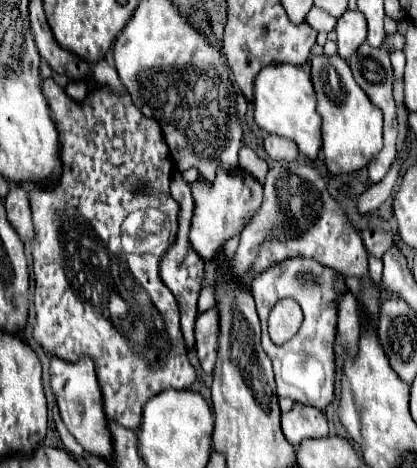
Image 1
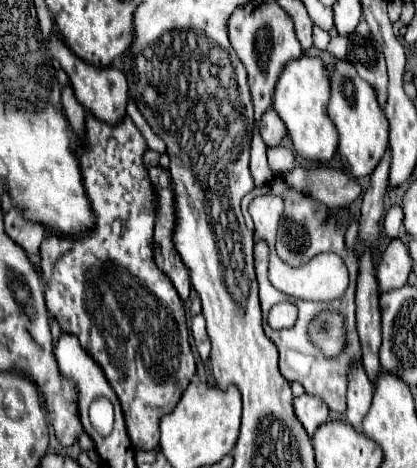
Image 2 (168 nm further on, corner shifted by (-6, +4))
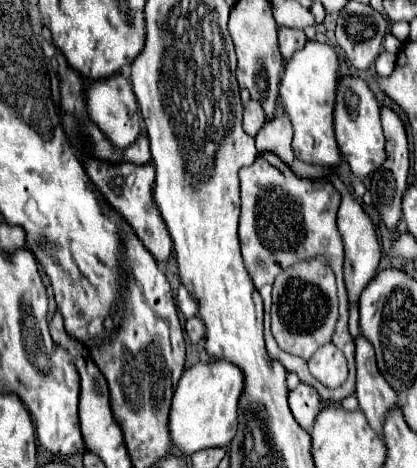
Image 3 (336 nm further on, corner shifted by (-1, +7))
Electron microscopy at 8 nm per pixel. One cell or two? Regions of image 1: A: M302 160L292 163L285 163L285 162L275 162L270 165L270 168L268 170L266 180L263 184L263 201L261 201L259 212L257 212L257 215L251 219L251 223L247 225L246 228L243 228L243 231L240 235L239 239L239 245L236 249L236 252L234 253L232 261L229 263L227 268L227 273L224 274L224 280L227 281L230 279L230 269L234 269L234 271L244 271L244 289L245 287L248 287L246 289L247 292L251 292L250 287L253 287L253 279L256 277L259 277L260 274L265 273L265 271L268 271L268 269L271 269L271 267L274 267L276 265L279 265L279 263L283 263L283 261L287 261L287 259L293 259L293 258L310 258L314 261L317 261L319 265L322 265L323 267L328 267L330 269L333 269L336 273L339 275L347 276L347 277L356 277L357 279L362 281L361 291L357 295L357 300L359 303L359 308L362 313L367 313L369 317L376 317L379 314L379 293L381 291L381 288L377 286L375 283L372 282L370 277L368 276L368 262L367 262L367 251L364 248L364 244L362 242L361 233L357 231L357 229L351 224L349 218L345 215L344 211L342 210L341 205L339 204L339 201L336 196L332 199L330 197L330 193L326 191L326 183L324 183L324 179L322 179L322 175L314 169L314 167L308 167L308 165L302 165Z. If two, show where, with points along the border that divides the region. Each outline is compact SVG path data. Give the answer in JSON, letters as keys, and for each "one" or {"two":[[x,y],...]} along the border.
{"A":"one"}

